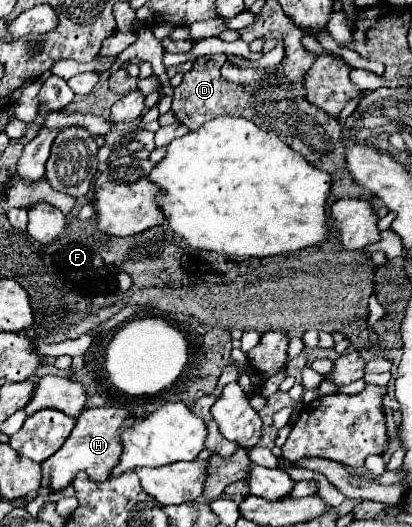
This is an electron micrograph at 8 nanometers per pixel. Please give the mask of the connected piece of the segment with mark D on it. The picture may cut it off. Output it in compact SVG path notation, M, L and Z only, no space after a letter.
M216 53L216 55L204 55L198 57L192 65L192 69L182 77L182 83L174 89L172 95L172 113L180 123L196 131L202 127L202 123L226 113L226 115L238 115L254 121L260 129L274 131L278 137L290 137L288 145L308 157L308 161L318 167L318 169L336 169L332 173L334 185L332 193L340 199L346 197L364 197L370 199L370 191L358 187L354 179L350 177L346 169L346 151L342 143L342 125L338 119L328 115L326 111L318 109L316 105L308 103L308 99L302 99L302 95L278 95L278 67L266 69L266 75L260 81L254 81L250 85L238 85L228 83L222 75L220 69L226 63L228 55L226 53Z

